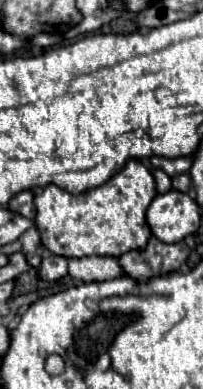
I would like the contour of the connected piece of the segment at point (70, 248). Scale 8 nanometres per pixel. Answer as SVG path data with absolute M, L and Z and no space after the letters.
M129 159L107 183L79 197L57 185L47 185L39 195L35 195L35 227L39 229L43 247L53 255L67 259L91 255L119 257L133 247L145 247L149 241L151 229L145 221L145 211L155 195L157 191L151 171L141 161Z

